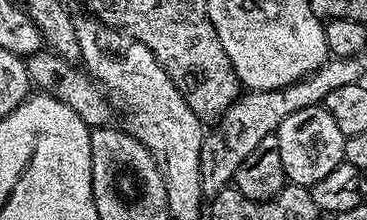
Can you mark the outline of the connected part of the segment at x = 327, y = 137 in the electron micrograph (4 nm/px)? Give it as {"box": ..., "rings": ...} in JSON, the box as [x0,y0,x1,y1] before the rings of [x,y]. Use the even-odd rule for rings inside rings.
{"box":[277,104,346,187],"rings":[[[325,104],[304,107],[300,111],[292,111],[284,123],[280,123],[277,131],[280,143],[280,160],[284,162],[284,175],[291,185],[307,187],[320,183],[324,175],[336,171],[336,167],[346,160],[344,147],[346,137],[336,127],[332,115],[328,115]]]}

